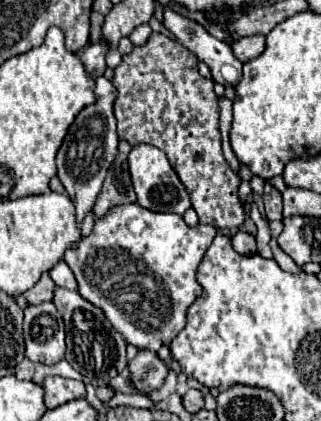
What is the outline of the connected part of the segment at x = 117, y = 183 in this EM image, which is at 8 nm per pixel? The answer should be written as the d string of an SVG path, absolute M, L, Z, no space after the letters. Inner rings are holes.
M120 140L118 156L108 170L102 192L100 192L96 206L94 206L94 218L102 218L108 210L112 210L116 206L136 202L136 194L134 194L134 188L132 188L128 162L126 162L130 150L132 150L132 146L126 140Z

